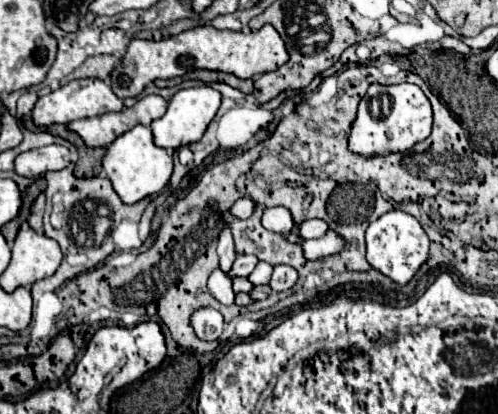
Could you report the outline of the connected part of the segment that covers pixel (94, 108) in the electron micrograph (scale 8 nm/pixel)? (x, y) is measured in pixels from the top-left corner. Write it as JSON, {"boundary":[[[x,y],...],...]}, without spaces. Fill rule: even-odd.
{"boundary":[[[85,78],[85,80],[71,80],[69,84],[57,88],[55,92],[49,92],[47,96],[41,96],[33,108],[33,122],[35,126],[51,126],[51,124],[69,124],[73,120],[91,118],[91,116],[103,116],[107,112],[119,112],[123,108],[123,100],[119,100],[113,90],[97,78]]]}

